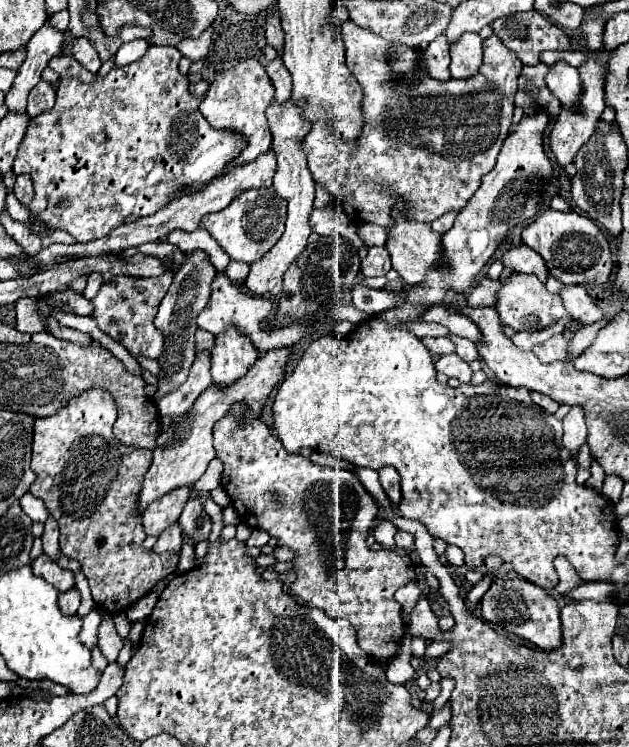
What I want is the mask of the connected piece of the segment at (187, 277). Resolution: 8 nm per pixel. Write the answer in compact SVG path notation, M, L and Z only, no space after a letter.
M195 250L195 258L189 258L179 272L173 276L173 284L169 292L165 294L159 312L155 316L155 326L163 332L163 342L165 350L159 356L159 384L157 384L157 394L155 400L171 394L177 390L189 376L189 368L195 360L195 332L197 332L197 316L207 306L211 298L211 282L215 276L215 268L209 262L209 256L203 250Z

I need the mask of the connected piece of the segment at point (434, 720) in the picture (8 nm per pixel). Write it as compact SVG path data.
M447 702L447 704L443 704L441 708L437 708L437 710L431 714L429 726L435 728L435 730L439 730L441 726L445 726L445 724L449 722L449 718L451 718L451 704Z

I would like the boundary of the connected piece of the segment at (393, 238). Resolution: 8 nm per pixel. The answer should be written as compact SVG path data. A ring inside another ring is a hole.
M397 202L395 204L395 210L393 210L395 226L387 228L389 240L387 240L385 248L389 250L391 260L393 260L393 268L399 272L399 276L407 284L417 286L417 284L425 282L429 270L433 270L435 266L439 266L443 262L443 242L441 242L441 236L435 234L429 224L419 224L419 222L407 220L405 206L407 206L405 202Z

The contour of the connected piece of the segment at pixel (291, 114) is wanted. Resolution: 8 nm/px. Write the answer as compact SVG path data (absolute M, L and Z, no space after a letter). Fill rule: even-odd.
M289 98L287 102L279 104L277 100L271 100L269 108L267 108L267 118L269 118L269 126L271 126L271 134L273 134L273 152L277 158L277 170L273 176L273 186L277 190L277 194L281 198L285 198L287 204L287 228L283 232L283 238L257 262L251 264L251 272L245 280L247 290L257 296L257 298L273 298L279 296L283 290L283 274L287 270L287 266L303 252L303 248L307 246L307 238L311 234L309 228L309 214L313 210L313 198L315 198L315 182L313 176L307 168L307 156L303 152L303 140L309 134L309 130L313 128L313 124L305 118L301 118L301 106Z

